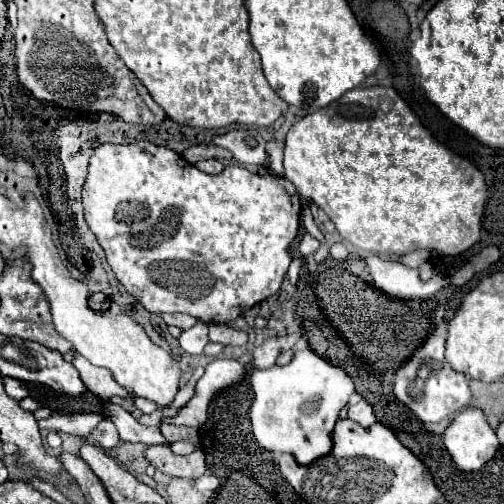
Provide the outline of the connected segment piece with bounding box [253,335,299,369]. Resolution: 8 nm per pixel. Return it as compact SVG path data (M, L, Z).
M279 335L279 337L271 337L265 343L257 345L253 349L253 367L257 367L257 369L273 367L279 353L293 349L297 339L299 339L299 335Z

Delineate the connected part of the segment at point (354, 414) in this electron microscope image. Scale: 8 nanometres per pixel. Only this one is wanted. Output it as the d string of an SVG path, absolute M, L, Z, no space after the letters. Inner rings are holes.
M361 399L359 403L349 405L349 419L357 421L357 423L359 423L359 425L363 425L363 427L369 427L371 423L375 423L375 421L377 421L377 419L375 419L375 415L373 415L371 405L369 405L365 399Z

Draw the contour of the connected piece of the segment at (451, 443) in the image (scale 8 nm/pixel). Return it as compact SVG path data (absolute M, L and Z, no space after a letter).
M479 407L463 409L445 429L443 443L463 471L481 469L499 447L499 439Z

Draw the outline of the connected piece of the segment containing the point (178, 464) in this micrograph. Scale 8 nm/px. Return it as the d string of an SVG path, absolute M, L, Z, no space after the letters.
M149 445L143 451L143 457L169 477L199 479L201 475L207 473L205 455L201 451L195 451L189 457L181 457L181 455L175 455L167 445Z

